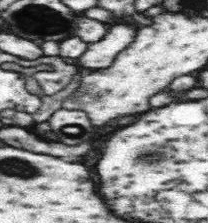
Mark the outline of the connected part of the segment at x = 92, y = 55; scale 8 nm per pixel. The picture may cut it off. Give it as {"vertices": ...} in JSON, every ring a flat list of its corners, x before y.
{"vertices":[[133,22,124,25,109,25,104,39,98,43,90,43,86,53,82,53,82,57,78,59,78,63,84,69,106,69,106,67,110,67,118,53,132,43,136,31,137,27,133,25]]}

